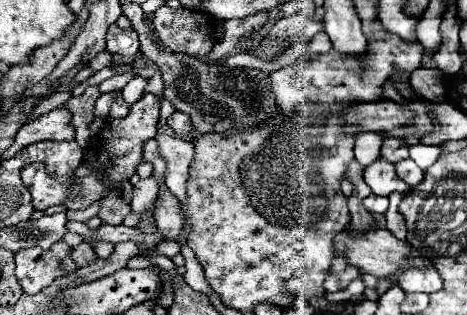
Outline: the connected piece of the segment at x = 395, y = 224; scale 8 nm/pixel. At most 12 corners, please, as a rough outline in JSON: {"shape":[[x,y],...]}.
{"shape":[[392,193],[385,213],[387,229],[406,241],[407,228],[398,206],[406,195]]}

